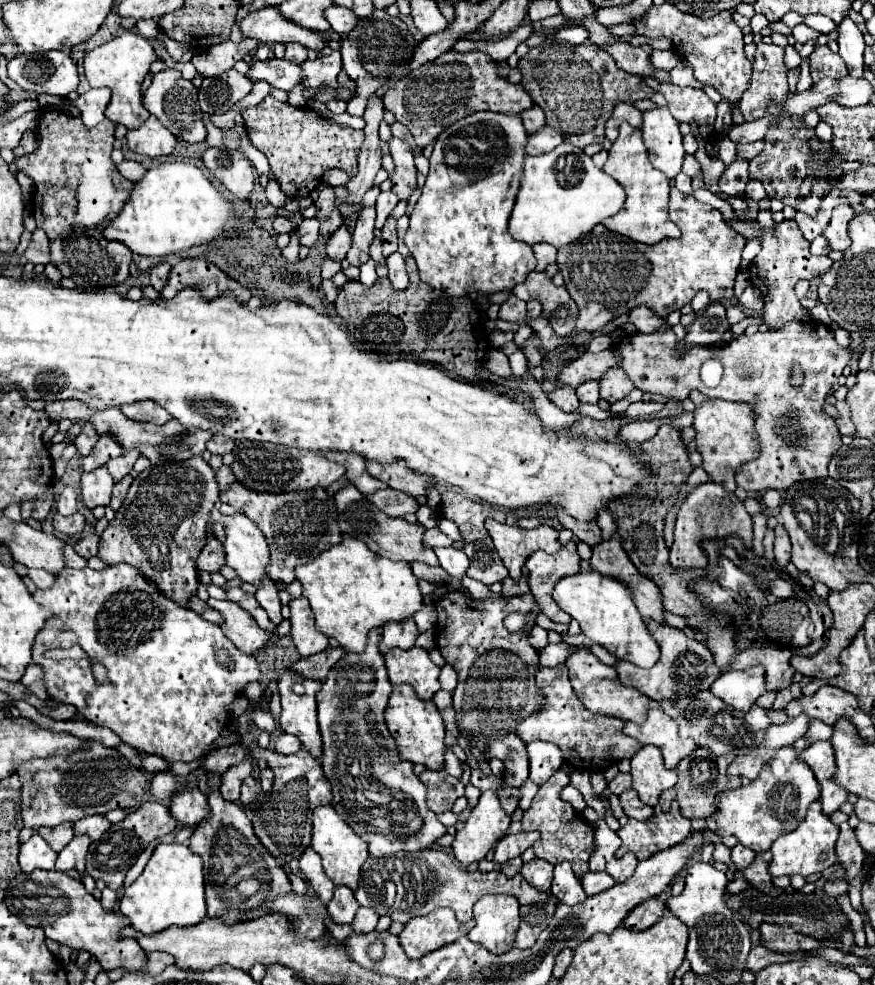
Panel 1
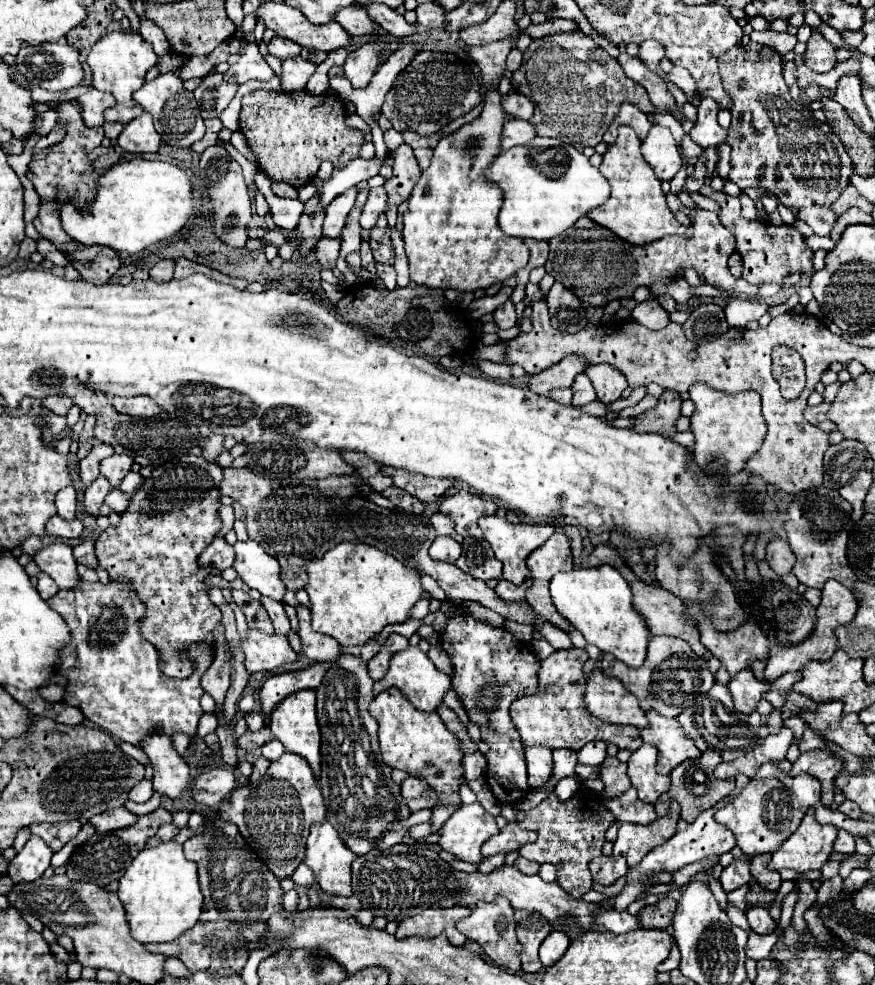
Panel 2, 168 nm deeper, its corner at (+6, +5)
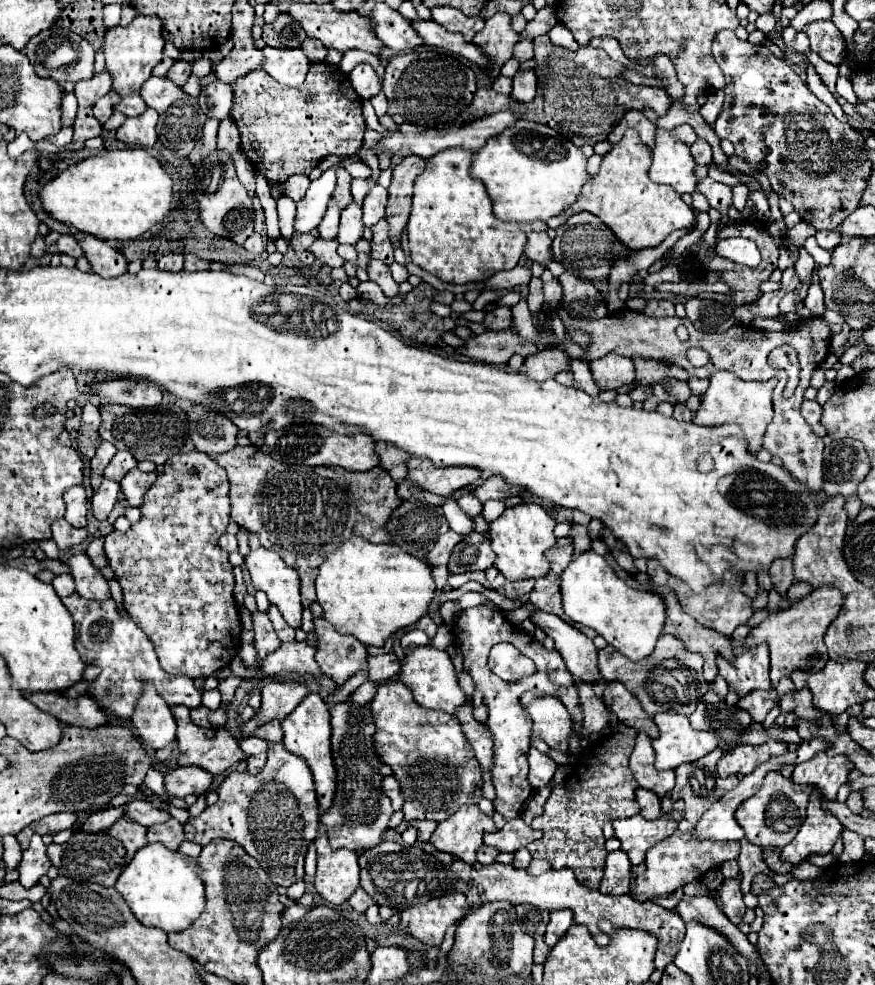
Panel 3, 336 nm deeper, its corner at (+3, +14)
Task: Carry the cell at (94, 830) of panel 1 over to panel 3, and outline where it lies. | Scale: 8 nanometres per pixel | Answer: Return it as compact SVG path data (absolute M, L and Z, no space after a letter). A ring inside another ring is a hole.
M131 799L129 803L123 805L123 809L125 809L123 815L125 815L127 819L137 821L137 823L141 823L141 825L145 825L145 827L155 825L155 823L163 823L163 821L167 821L167 817L169 817L167 811L157 809L157 807L153 807L149 801L141 801L141 799Z

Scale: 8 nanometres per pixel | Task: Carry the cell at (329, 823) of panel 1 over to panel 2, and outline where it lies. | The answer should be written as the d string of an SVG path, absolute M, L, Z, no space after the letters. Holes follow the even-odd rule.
M314 824L306 842L306 864L314 872L318 886L326 894L352 896L350 890L350 864L356 858L336 830L328 824Z

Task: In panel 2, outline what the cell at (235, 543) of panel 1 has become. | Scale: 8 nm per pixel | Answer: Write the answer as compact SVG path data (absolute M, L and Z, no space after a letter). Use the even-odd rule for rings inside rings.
M254 540L248 542L236 542L236 562L234 568L238 576L254 590L258 590L262 596L268 596L272 600L282 602L286 594L286 586L280 580L280 566L276 558L270 558L260 544Z

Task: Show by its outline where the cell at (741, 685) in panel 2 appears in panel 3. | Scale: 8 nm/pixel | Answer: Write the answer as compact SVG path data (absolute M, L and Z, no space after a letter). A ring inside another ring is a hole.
M783 677L783 679L779 681L779 685L773 687L773 689L769 689L769 691L755 689L755 691L751 691L751 693L739 697L739 703L737 703L737 705L739 705L741 709L749 711L751 717L753 717L757 723L761 723L761 721L765 719L765 715L769 713L769 709L773 707L773 703L777 703L779 697L781 697L783 693L791 691L791 689L795 689L793 681L787 679L787 677Z

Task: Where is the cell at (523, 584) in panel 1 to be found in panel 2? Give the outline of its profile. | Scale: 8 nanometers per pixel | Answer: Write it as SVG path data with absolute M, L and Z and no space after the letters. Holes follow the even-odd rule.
M500 580L494 590L496 590L496 594L498 594L500 598L504 598L504 600L524 600L524 592L528 590L528 586L530 586L530 580L526 580L526 582L520 584L520 586L516 586L516 584L508 582L508 580Z

